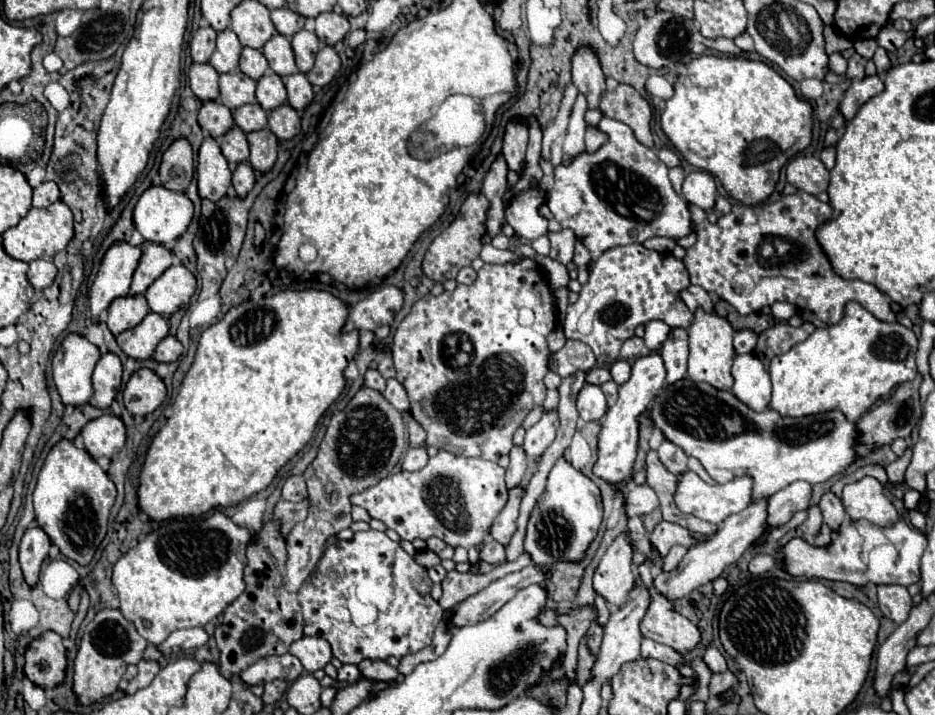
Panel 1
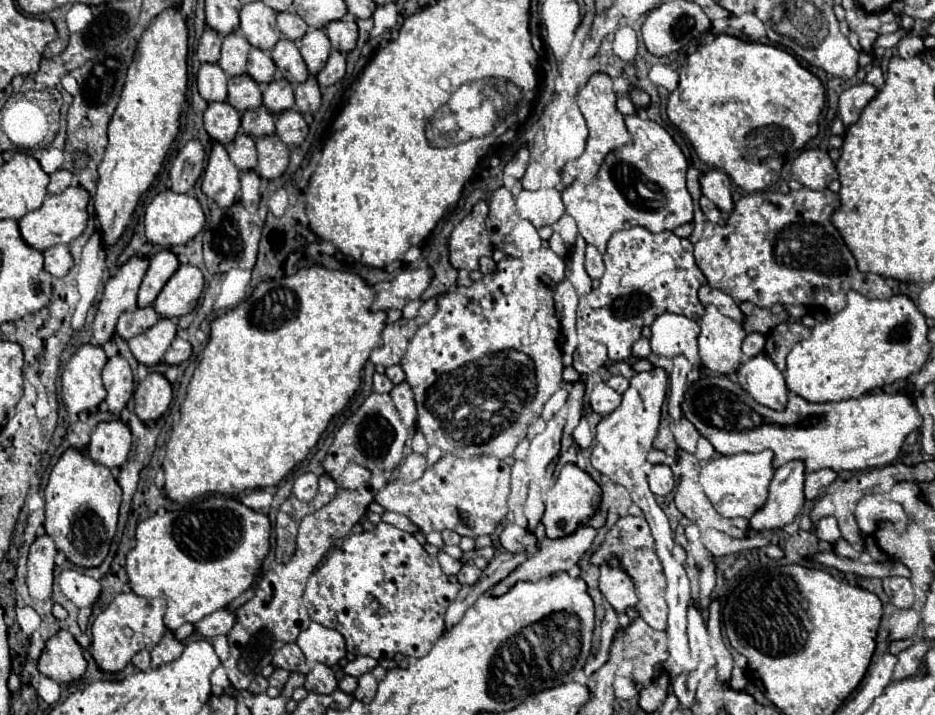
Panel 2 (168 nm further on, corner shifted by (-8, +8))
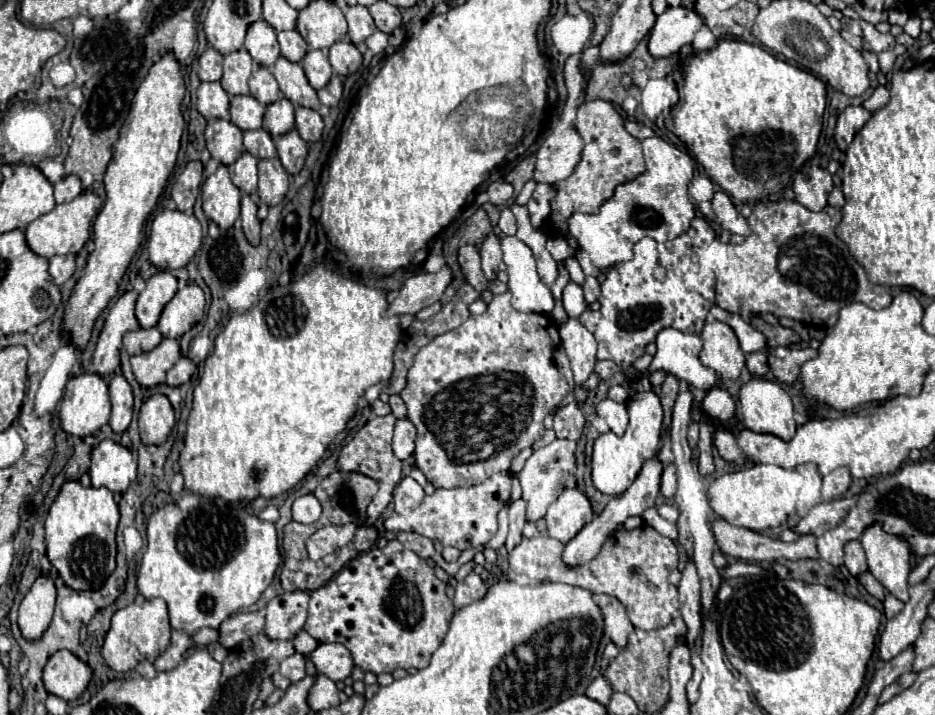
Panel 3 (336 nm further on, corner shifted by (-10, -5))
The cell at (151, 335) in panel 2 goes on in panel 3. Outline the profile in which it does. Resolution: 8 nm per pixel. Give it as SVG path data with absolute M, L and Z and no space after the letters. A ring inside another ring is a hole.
M164 338L160 346L140 356L132 356L134 378L142 388L154 388L166 380L166 372L180 360L180 346L176 340Z

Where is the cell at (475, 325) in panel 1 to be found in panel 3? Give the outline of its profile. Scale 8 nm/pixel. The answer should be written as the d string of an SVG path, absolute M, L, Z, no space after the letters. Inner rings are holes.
M510 292L494 296L494 300L488 304L488 310L482 316L470 316L462 326L458 326L452 332L446 332L442 336L436 336L428 346L424 346L414 360L414 366L408 370L408 384L402 390L402 400L408 408L408 420L416 426L418 436L416 436L416 452L414 452L414 464L422 470L422 474L428 478L430 484L434 484L434 488L468 488L472 484L480 484L484 482L488 476L496 474L496 472L506 472L510 468L510 462L514 456L518 456L524 448L532 446L536 440L540 440L544 436L544 418L550 412L552 406L556 406L568 392L570 386L566 382L566 378L558 372L552 354L560 344L558 328L552 323L548 316L542 314L522 314L518 310L512 308L510 304ZM486 444L494 446L494 452L482 452L482 448Z

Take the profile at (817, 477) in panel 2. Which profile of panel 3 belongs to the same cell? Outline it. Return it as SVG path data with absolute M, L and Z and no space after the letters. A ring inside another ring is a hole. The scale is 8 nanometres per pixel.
M836 468L834 472L830 472L828 476L824 476L824 484L822 484L822 498L824 500L834 500L840 498L848 486L852 482L852 476L848 472L848 468Z

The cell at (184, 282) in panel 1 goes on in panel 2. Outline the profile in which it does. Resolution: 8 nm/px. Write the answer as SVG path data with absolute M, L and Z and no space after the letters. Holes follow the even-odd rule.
M180 263L154 299L154 309L166 317L180 317L192 309L204 289L204 275L192 263Z

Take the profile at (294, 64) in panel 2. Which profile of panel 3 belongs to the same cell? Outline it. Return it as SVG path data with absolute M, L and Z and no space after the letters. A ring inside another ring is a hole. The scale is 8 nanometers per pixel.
M278 58L276 64L270 68L270 72L274 74L280 92L284 98L292 100L294 106L302 106L302 108L320 108L316 90L308 84L304 70L300 64L288 62L286 58Z

